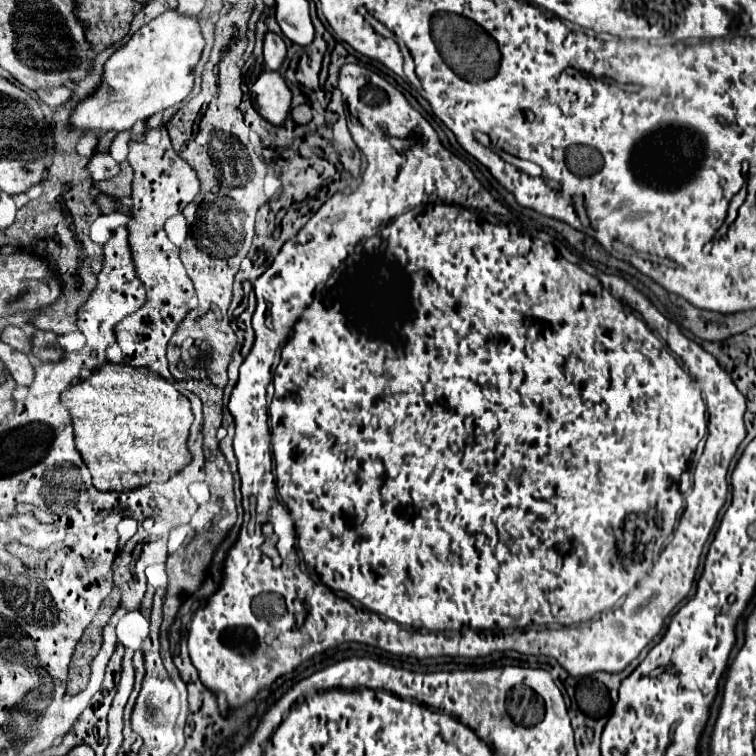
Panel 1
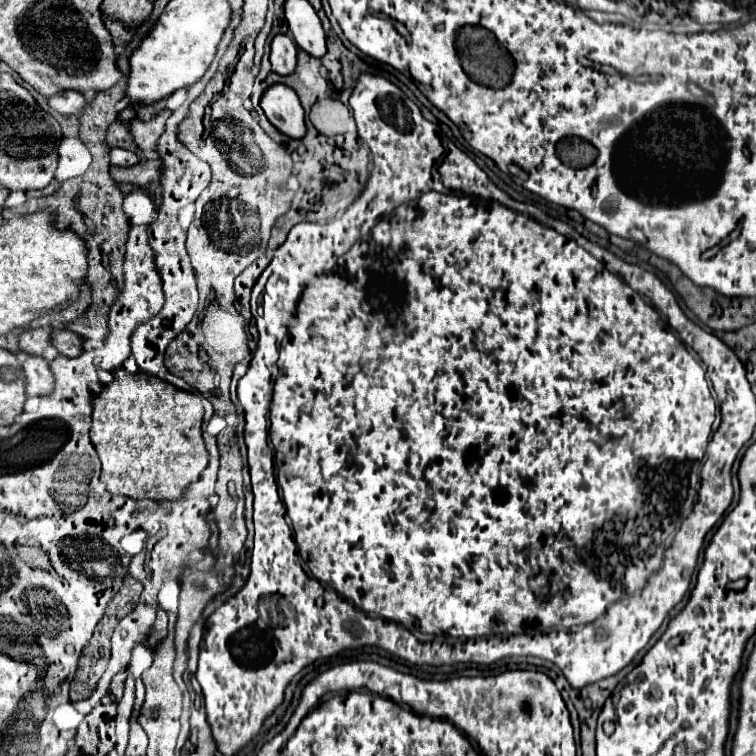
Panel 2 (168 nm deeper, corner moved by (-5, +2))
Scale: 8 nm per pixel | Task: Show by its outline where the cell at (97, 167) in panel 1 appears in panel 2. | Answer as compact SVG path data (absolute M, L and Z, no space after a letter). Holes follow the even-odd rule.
M111 149L111 165L131 167L131 165L137 165L137 163L139 163L139 157L133 151L127 151L127 149Z

